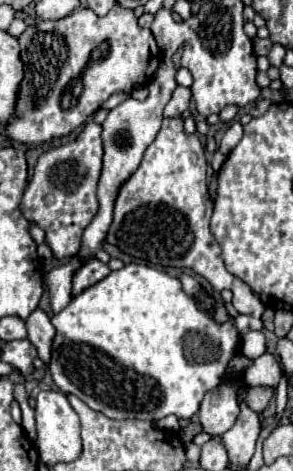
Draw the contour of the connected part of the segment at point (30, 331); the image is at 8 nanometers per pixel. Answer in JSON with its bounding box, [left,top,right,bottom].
[25,308,55,362]

